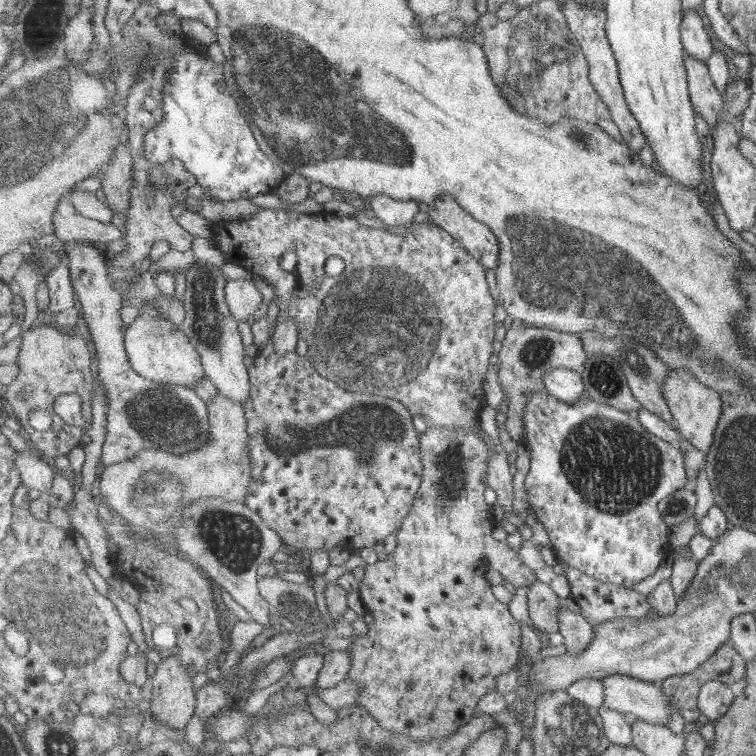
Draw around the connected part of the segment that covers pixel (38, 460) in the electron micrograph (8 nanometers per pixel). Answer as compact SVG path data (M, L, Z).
M15 450L15 466L19 468L19 476L23 476L23 486L27 491L38 490L44 499L49 496L53 471L41 456L35 457L25 450Z

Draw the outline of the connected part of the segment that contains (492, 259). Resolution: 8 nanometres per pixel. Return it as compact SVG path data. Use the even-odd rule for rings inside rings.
M441 195L433 205L419 203L419 210L427 212L431 222L449 232L461 242L471 255L483 263L485 268L495 268L502 252L500 241L493 230L475 219L453 195Z

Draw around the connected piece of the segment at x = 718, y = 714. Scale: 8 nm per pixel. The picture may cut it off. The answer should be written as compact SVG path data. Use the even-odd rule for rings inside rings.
M721 678L703 684L698 696L698 707L704 719L719 720L737 699L731 688Z

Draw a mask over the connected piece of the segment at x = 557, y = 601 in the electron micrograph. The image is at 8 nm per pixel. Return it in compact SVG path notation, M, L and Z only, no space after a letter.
M535 582L527 592L527 604L531 625L541 632L560 632L558 613L563 600L553 592L549 584Z

